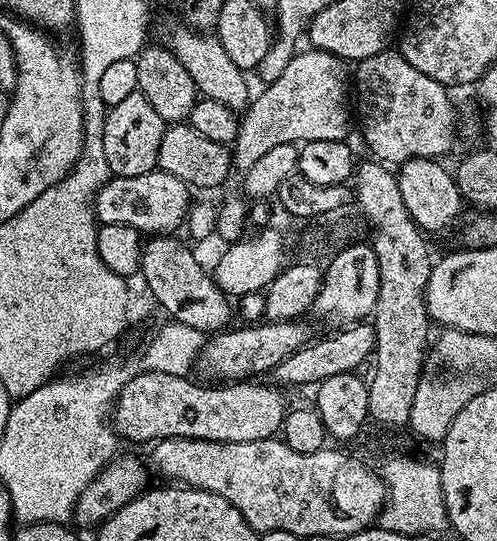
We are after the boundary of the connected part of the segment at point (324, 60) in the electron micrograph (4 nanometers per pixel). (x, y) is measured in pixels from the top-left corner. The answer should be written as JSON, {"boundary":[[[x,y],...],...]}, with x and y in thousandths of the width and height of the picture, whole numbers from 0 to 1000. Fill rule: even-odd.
{"boundary":[[[634,89],[594,98],[561,146],[537,153],[489,205],[467,264],[469,320],[491,325],[541,275],[561,266],[606,266],[628,259],[694,261],[704,218],[708,226],[706,144],[708,129],[698,111],[672,98]]]}

